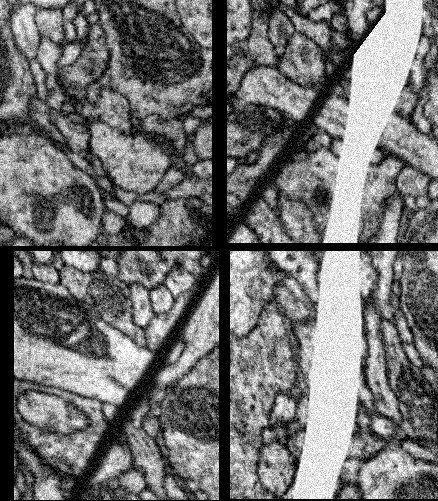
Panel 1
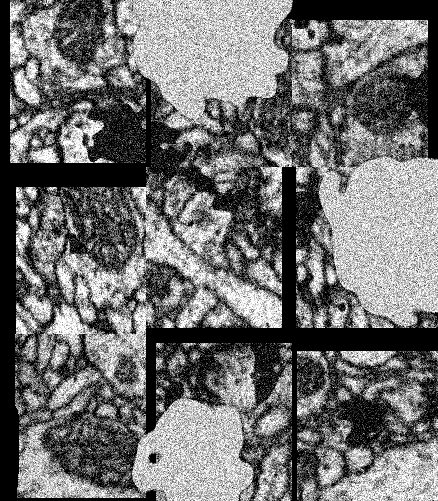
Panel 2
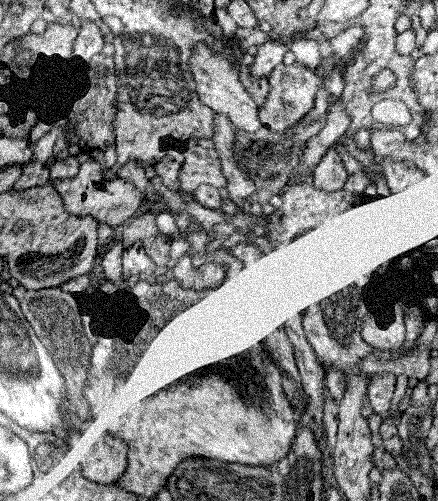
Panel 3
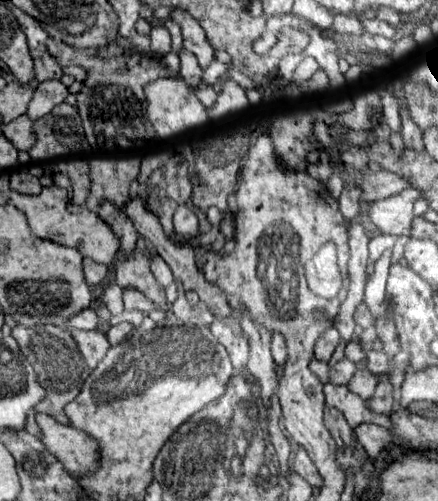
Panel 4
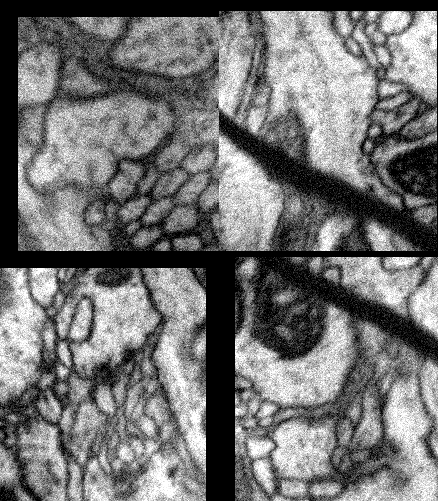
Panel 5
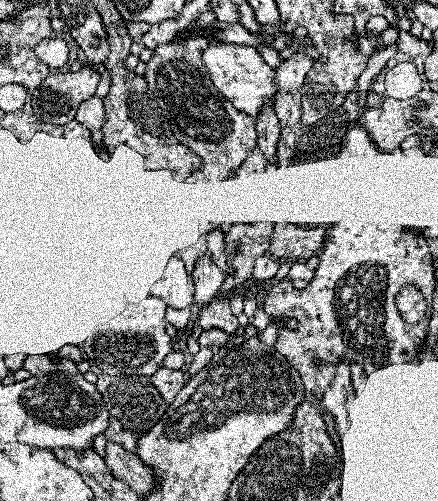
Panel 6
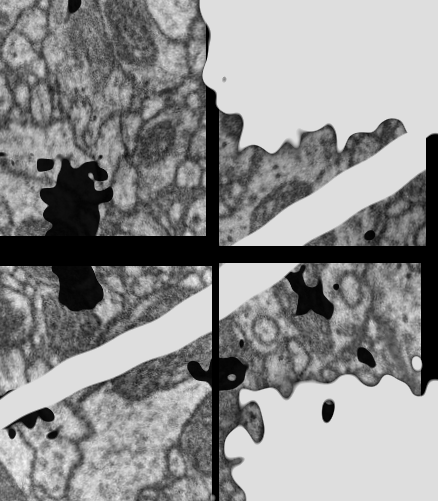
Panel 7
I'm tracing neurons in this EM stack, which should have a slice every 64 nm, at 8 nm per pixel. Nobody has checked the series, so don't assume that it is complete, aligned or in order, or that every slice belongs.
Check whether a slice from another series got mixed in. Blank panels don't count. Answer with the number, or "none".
5

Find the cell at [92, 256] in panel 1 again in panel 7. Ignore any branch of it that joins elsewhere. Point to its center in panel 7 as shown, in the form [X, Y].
[113, 281]

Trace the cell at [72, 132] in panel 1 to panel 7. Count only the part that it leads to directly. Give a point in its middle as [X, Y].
[41, 102]

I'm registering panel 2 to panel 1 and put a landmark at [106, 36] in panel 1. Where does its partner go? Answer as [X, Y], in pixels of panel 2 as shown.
[66, 207]

